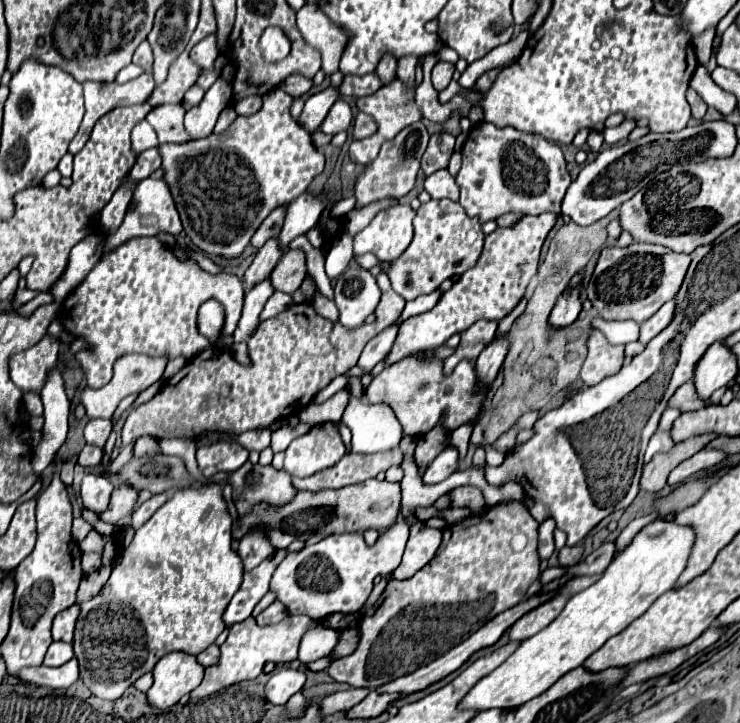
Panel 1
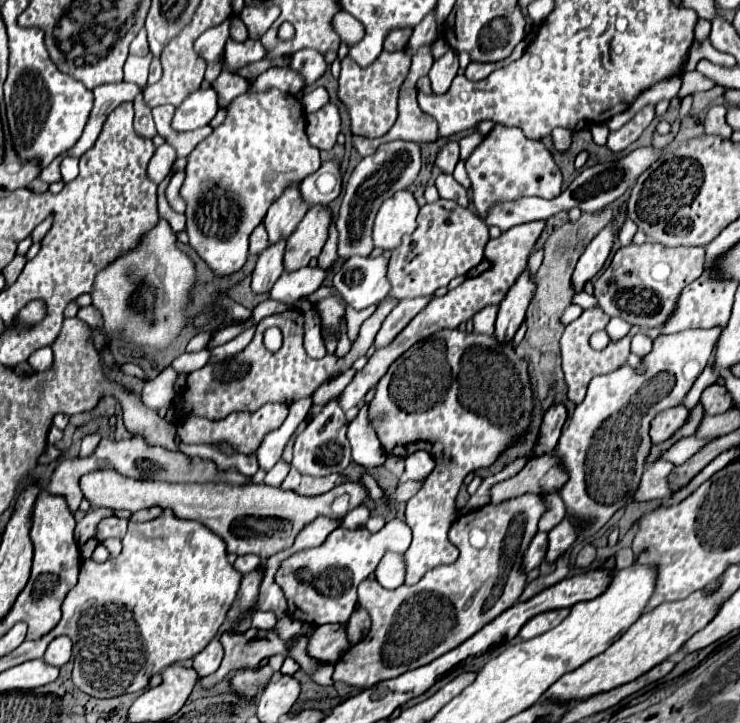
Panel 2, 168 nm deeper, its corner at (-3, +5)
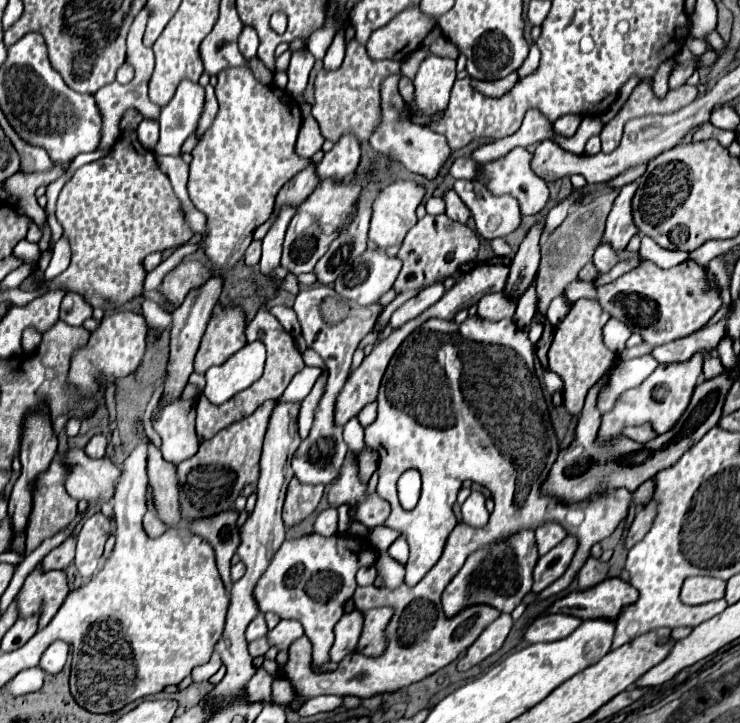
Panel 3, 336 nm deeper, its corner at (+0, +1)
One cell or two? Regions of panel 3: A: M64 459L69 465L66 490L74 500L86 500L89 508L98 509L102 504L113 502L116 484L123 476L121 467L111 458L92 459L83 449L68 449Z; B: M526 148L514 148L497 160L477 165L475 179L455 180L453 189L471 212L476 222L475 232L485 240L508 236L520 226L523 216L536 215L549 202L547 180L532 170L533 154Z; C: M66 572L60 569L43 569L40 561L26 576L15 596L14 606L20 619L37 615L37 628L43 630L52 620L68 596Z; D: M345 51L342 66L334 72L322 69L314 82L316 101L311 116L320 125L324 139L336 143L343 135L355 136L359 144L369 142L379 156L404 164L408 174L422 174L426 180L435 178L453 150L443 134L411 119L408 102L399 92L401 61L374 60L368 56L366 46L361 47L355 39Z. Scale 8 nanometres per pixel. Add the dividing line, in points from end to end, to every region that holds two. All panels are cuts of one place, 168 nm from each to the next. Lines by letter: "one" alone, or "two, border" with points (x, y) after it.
A: one
B: two, border (475, 178), (493, 195), (511, 195), (517, 201), (523, 215)
C: one
D: two, border (399, 73), (391, 74), (381, 84), (382, 118), (369, 141)

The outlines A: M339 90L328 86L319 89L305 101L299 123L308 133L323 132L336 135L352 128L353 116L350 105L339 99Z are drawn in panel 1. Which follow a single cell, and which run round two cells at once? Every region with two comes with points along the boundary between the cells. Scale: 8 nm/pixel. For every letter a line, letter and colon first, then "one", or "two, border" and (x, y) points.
A: two, border (338, 97), (319, 126), (319, 131)

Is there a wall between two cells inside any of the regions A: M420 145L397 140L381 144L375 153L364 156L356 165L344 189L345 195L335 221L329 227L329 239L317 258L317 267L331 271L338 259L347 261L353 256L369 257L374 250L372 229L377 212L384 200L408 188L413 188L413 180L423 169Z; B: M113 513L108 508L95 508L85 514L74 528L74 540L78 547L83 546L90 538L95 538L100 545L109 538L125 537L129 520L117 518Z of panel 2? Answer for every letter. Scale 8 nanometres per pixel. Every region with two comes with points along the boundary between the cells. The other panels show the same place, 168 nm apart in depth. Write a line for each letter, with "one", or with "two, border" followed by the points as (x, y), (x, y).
A: two, border (334, 222), (337, 232), (335, 247), (338, 258)
B: two, border (112, 515), (110, 514), (105, 517), (95, 527), (93, 537)

